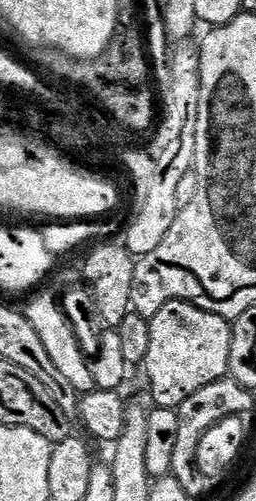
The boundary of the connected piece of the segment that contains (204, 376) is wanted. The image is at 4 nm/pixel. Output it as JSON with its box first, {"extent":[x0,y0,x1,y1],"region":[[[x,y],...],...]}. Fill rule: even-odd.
{"extent":[143,300,233,409],"region":[[[172,300],[151,317],[149,325],[151,347],[147,349],[143,371],[149,379],[149,392],[156,407],[178,409],[191,394],[229,376],[233,333],[230,321],[219,314],[199,310],[194,304]]]}

